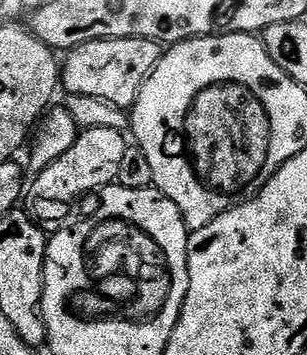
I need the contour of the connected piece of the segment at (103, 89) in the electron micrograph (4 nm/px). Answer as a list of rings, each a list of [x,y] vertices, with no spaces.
[[[142,37],[99,39],[83,43],[64,54],[59,81],[69,97],[90,97],[128,110],[137,101],[145,80],[155,71],[162,52],[158,42]]]

